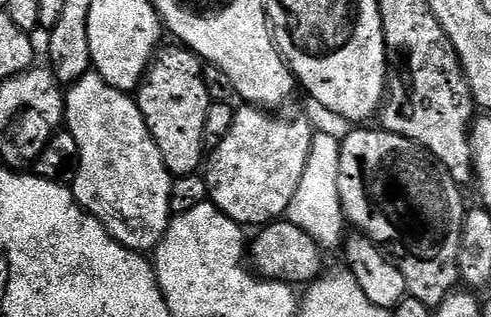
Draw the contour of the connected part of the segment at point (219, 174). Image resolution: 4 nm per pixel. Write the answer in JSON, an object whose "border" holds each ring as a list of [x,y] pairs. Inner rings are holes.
{"border":[[[254,106],[236,107],[229,134],[223,139],[221,146],[210,153],[205,168],[210,203],[217,205],[225,215],[241,226],[266,226],[286,217],[289,202],[293,202],[293,194],[297,194],[297,185],[301,183],[301,174],[305,174],[305,164],[309,162],[309,150],[315,137],[313,127],[303,116],[279,115],[283,114],[272,114]]]}

